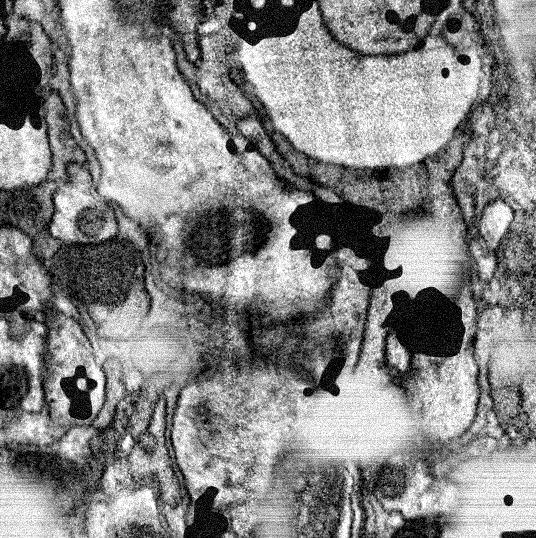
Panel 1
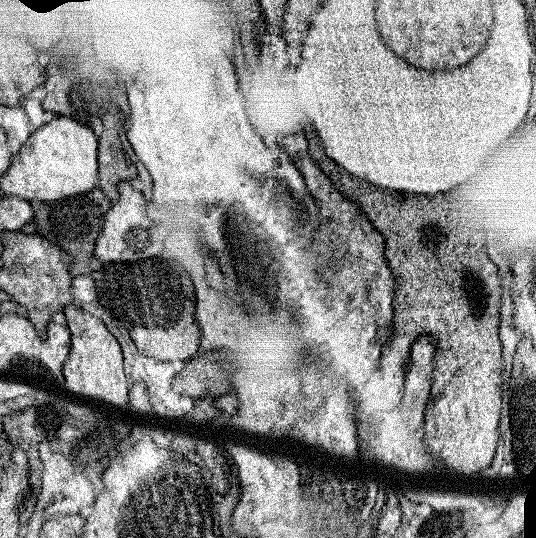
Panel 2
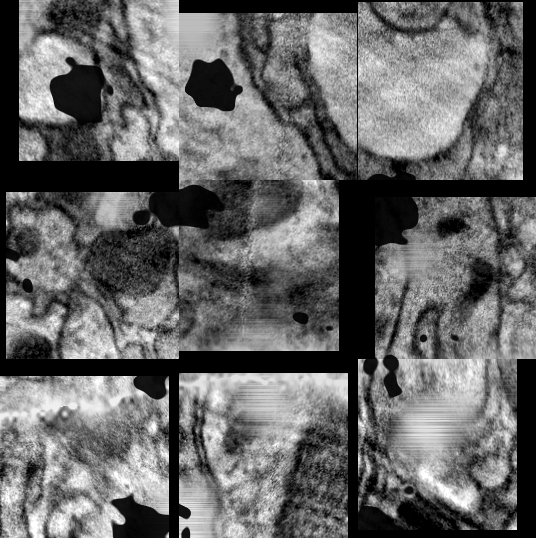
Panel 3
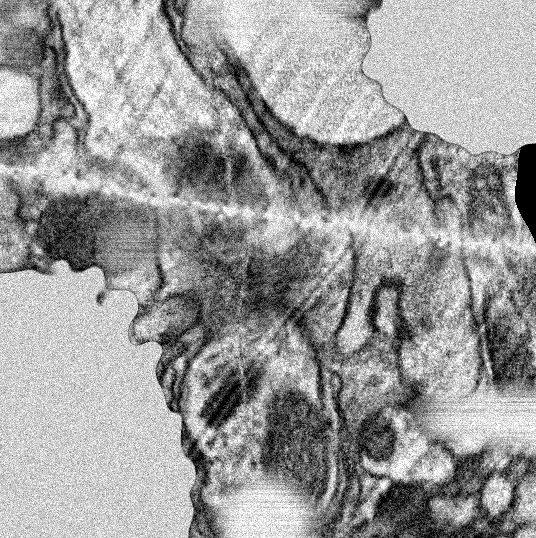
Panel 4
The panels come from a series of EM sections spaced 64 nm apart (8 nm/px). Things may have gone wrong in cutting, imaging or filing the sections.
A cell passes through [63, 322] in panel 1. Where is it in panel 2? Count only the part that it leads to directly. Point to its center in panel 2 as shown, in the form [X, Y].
[96, 386]

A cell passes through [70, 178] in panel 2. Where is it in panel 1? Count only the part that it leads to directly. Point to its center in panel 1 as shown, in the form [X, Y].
[13, 155]

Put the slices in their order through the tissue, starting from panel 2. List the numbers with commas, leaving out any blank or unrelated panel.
2, 4, 3, 1

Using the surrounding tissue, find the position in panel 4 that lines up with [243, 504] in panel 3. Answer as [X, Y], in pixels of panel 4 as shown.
[226, 476]

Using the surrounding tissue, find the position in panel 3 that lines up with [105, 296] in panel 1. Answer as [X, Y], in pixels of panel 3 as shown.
[134, 285]

